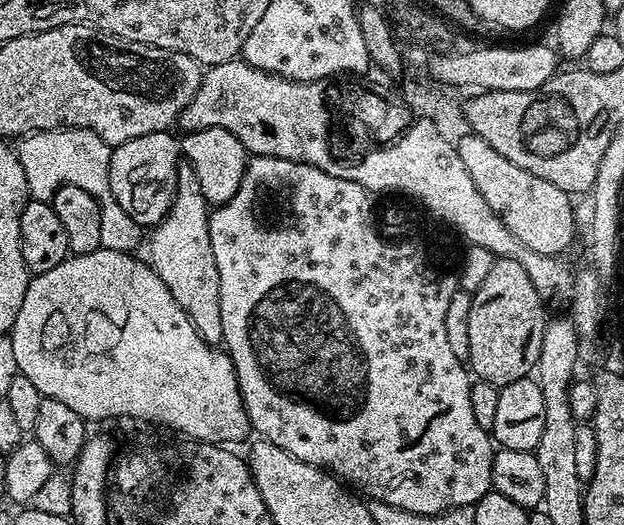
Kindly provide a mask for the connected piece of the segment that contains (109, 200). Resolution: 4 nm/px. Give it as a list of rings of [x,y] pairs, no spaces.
[[[53,129],[47,133],[31,133],[17,142],[16,152],[24,167],[24,179],[28,179],[28,191],[33,200],[53,202],[54,192],[61,185],[84,187],[84,191],[95,197],[102,209],[102,248],[128,253],[137,250],[141,241],[143,244],[143,226],[138,225],[132,215],[120,211],[120,203],[116,203],[110,190],[108,171],[112,149],[104,143],[104,139],[100,139],[100,135],[87,129]]]

